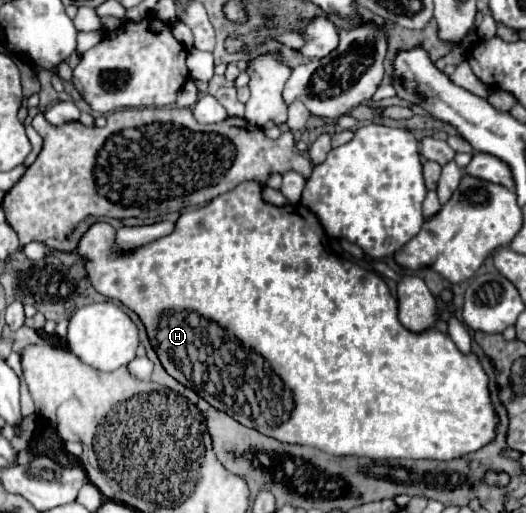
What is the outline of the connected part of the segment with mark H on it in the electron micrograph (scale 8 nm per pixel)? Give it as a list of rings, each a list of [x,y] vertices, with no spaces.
[[[255,180],[241,182],[237,188],[217,196],[207,206],[197,210],[183,212],[171,234],[161,236],[151,244],[143,244],[133,252],[115,250],[115,228],[107,222],[95,222],[79,240],[79,246],[61,256],[65,266],[83,264],[87,272],[87,280],[91,286],[111,298],[129,306],[145,324],[149,342],[153,350],[159,354],[159,360],[169,376],[173,376],[183,386],[207,400],[213,408],[227,412],[231,418],[241,422],[243,426],[255,428],[265,436],[277,438],[289,444],[307,444],[327,454],[337,456],[367,456],[367,458],[433,458],[433,460],[449,460],[461,454],[469,454],[479,450],[495,436],[495,410],[491,406],[489,390],[487,390],[487,374],[483,372],[479,360],[469,354],[461,354],[449,334],[439,330],[427,330],[421,334],[413,334],[401,326],[398,319],[397,299],[391,296],[387,284],[373,270],[365,270],[347,258],[339,258],[331,246],[323,226],[317,222],[315,214],[309,208],[303,210],[299,204],[289,206],[273,206],[263,200],[261,184]]]

